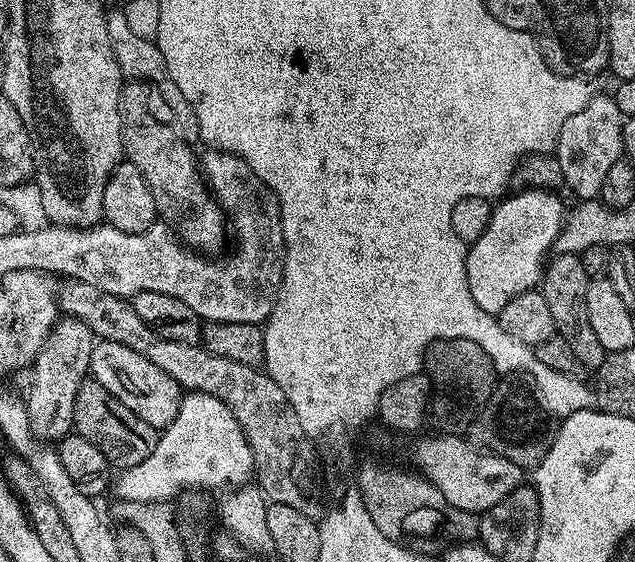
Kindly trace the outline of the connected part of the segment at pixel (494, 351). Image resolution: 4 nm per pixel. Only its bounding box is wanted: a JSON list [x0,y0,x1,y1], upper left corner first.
[473,303,597,415]

